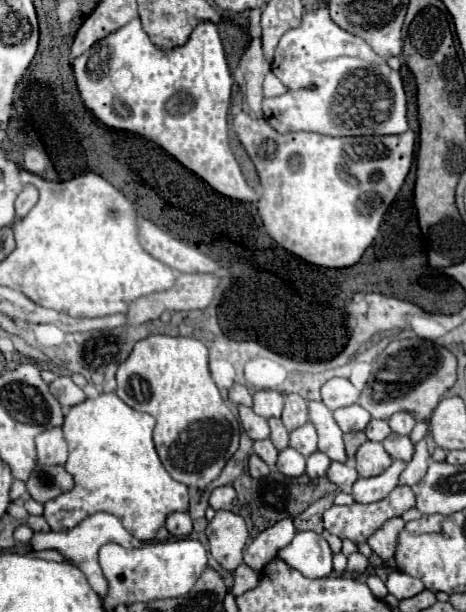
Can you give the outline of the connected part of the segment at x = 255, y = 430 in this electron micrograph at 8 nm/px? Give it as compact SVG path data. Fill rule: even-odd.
M240 405L238 407L238 413L240 413L240 421L242 421L242 427L246 429L248 437L252 441L258 441L258 439L268 439L270 435L270 427L268 427L268 421L260 415L256 415L250 407L244 407Z

